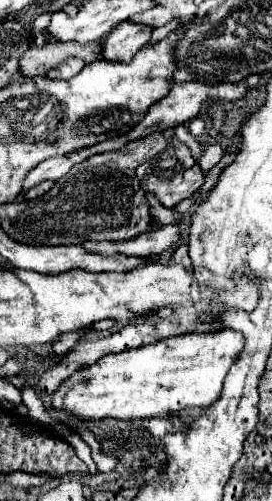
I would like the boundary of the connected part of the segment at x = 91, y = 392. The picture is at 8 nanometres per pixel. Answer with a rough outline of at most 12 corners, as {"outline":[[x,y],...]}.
{"outline":[[244,334],[106,354],[52,394],[82,420],[166,418],[220,398]]}

